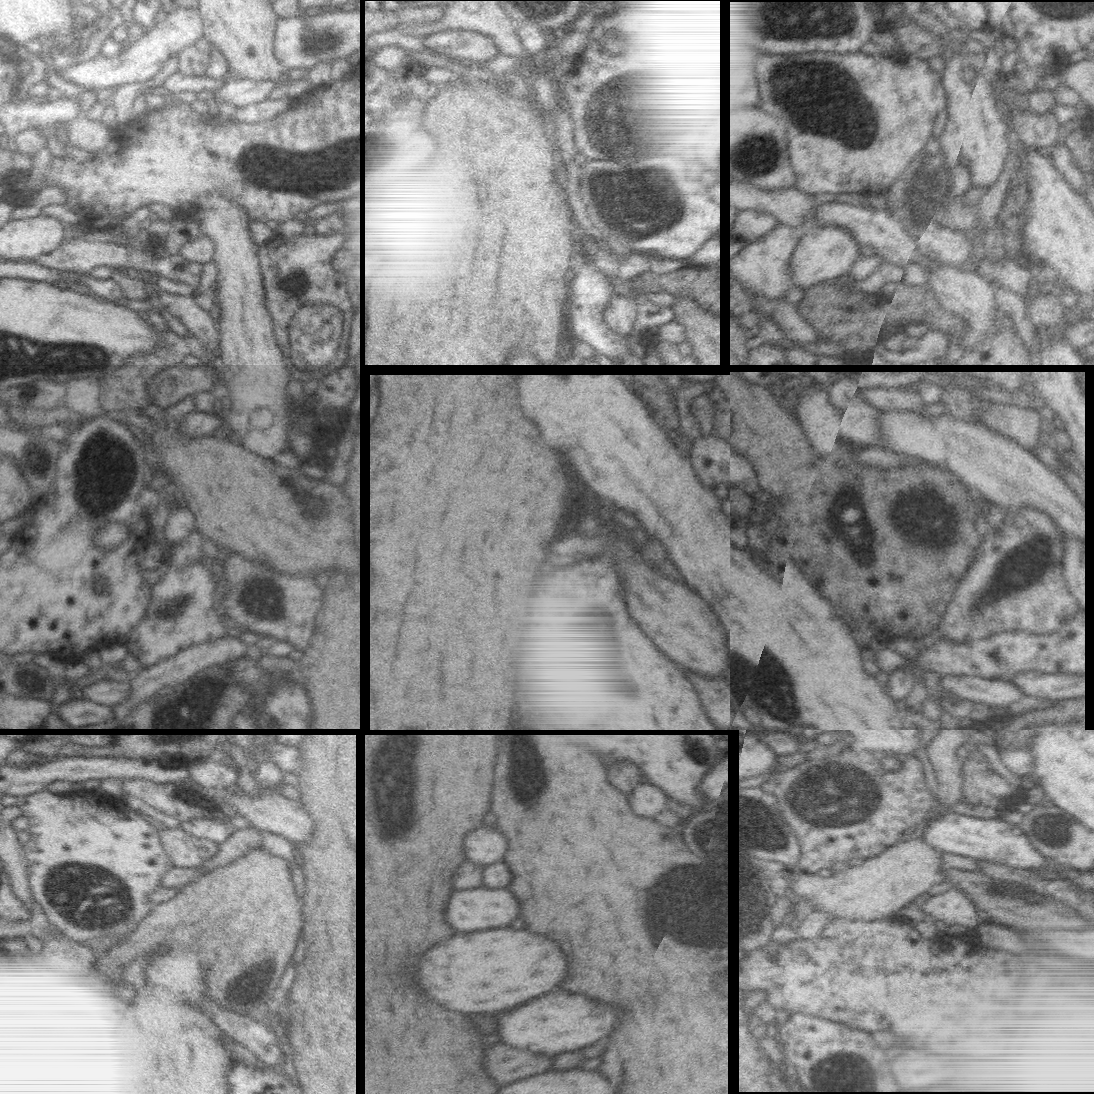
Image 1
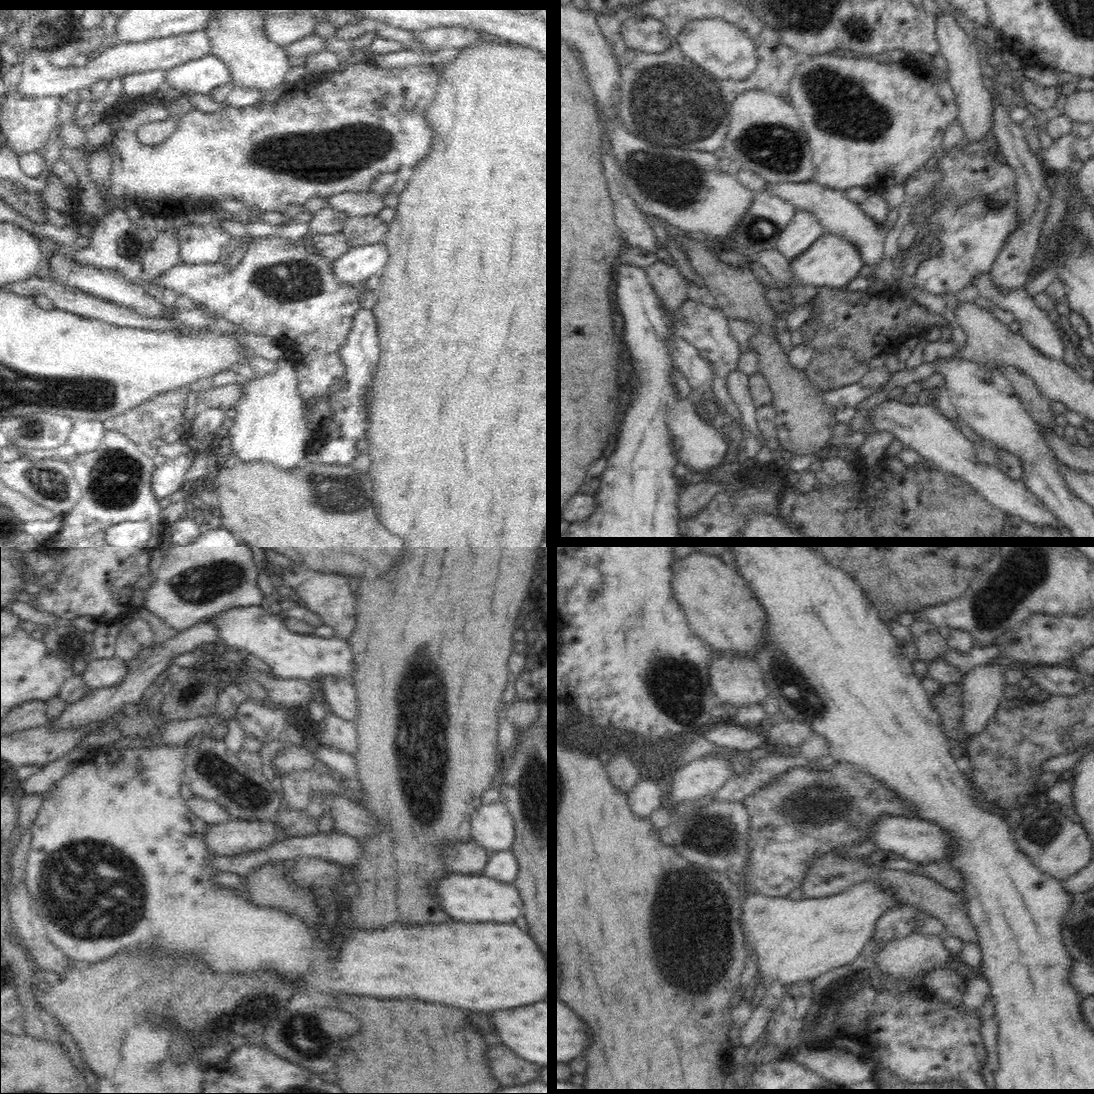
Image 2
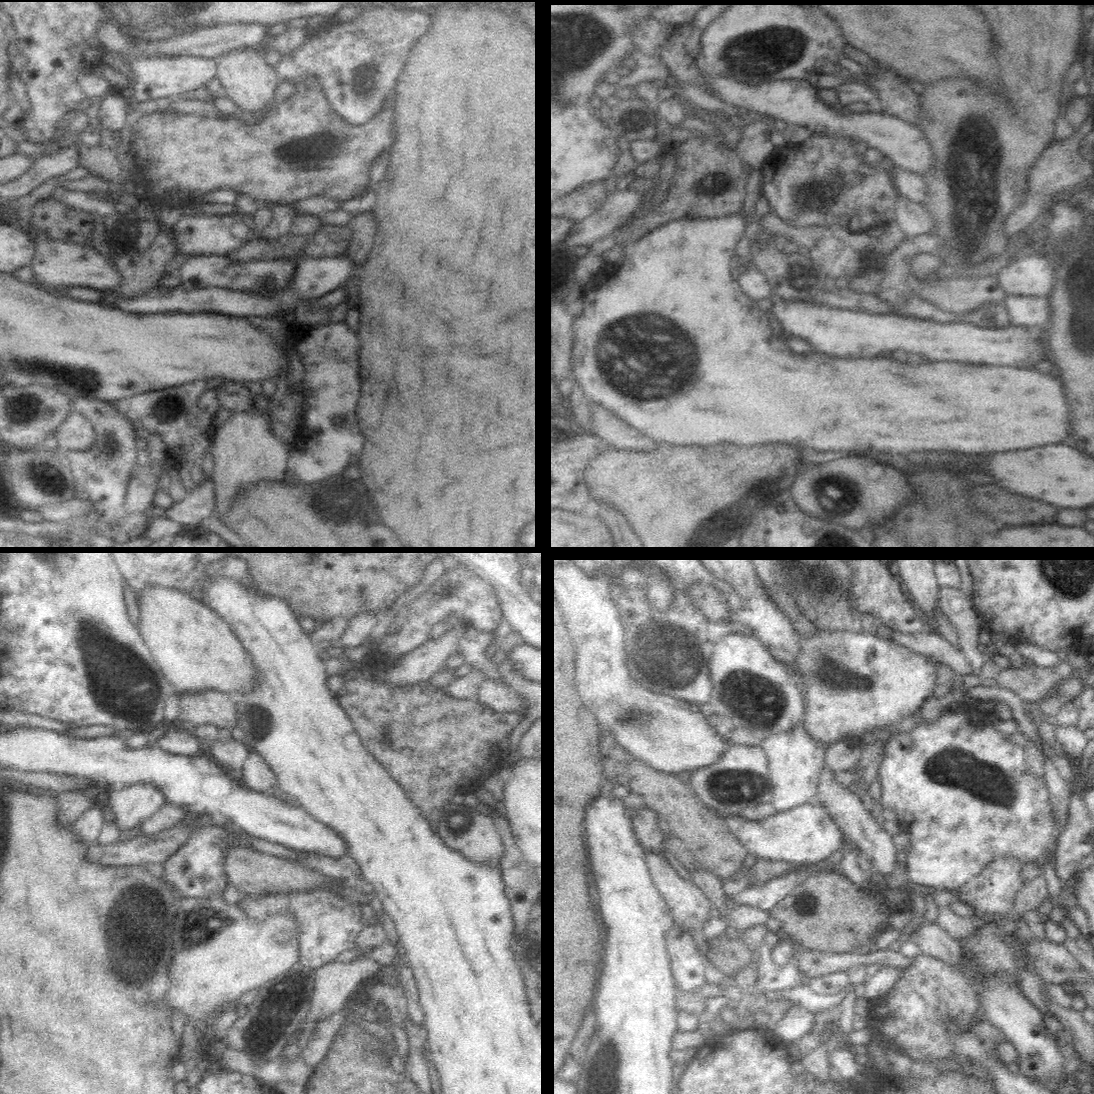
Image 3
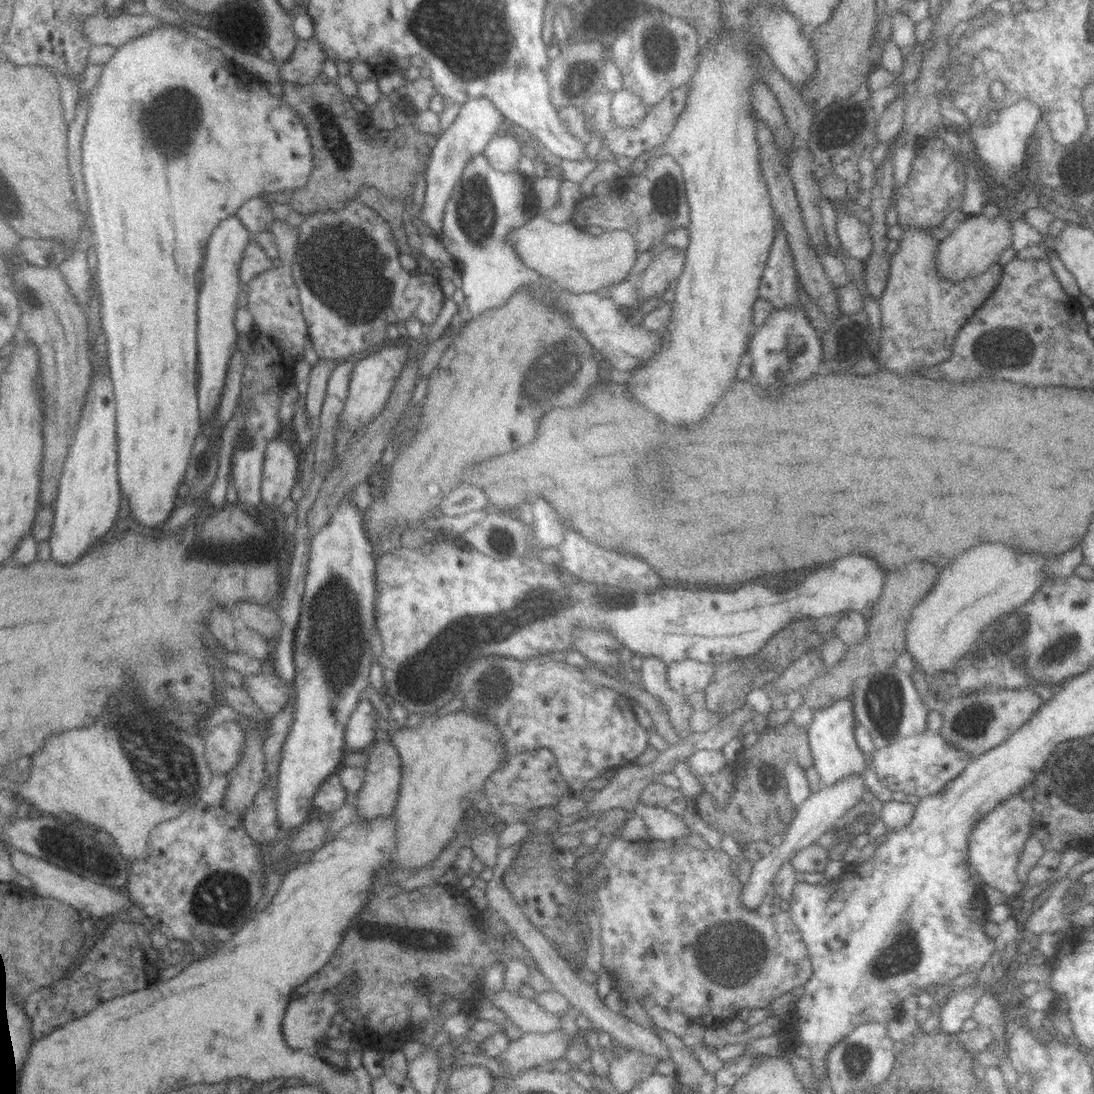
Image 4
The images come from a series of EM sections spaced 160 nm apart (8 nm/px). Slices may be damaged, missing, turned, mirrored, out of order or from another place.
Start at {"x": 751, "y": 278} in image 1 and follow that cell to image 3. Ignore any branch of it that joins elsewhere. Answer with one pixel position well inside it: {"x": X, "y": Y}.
{"x": 796, "y": 760}

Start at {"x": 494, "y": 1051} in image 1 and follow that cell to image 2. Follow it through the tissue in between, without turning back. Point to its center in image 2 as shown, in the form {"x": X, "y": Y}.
{"x": 503, "y": 1064}

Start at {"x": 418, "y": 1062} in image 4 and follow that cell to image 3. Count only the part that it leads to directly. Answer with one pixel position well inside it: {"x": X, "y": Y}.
{"x": 501, "y": 698}

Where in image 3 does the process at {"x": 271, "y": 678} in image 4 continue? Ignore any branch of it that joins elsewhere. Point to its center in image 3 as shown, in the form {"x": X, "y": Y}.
{"x": 130, "y": 807}

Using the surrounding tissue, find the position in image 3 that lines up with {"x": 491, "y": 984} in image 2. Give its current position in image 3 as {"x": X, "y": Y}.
{"x": 1020, "y": 428}

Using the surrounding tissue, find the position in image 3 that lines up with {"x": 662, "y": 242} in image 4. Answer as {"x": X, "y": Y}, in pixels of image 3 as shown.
{"x": 225, "y": 412}

